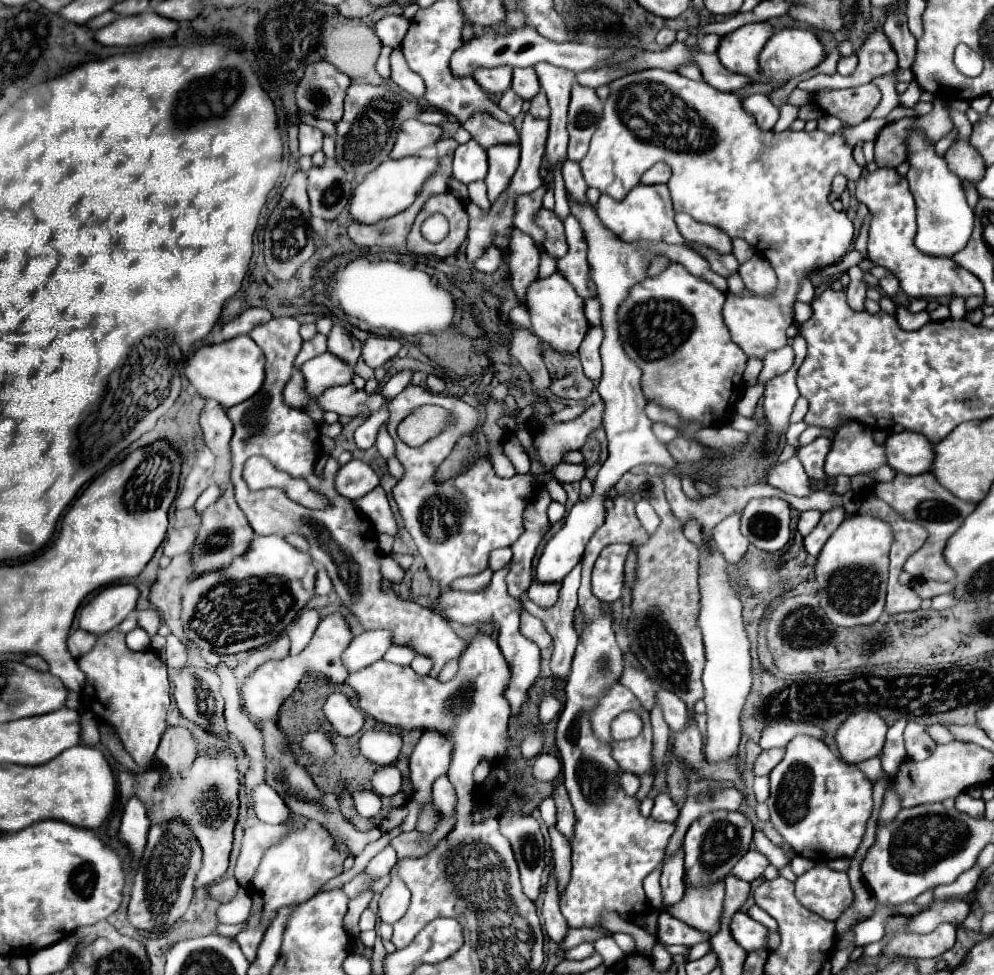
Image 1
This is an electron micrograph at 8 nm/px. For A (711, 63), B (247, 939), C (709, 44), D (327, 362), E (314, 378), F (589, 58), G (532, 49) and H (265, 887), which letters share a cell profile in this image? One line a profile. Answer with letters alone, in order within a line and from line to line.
A
B H
C
D E
F G

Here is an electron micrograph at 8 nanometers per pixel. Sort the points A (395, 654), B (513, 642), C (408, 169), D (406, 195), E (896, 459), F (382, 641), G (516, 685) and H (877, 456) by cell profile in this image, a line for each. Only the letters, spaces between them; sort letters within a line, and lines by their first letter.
A
B G
C D
E
F
H

